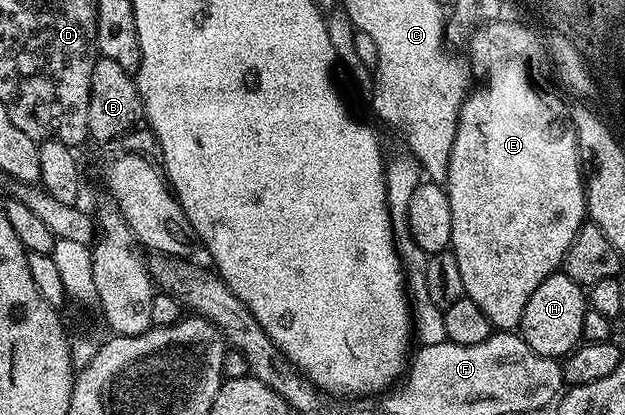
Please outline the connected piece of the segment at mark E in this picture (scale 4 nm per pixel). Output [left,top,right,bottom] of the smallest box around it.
[443,64,587,332]

